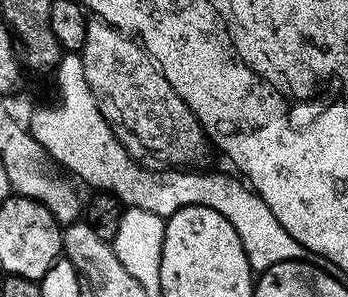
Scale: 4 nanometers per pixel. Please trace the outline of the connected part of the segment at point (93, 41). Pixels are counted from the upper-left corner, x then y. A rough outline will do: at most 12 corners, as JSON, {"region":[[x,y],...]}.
{"region":[[93,19],[79,56],[138,165],[193,167],[203,126],[134,38]]}

